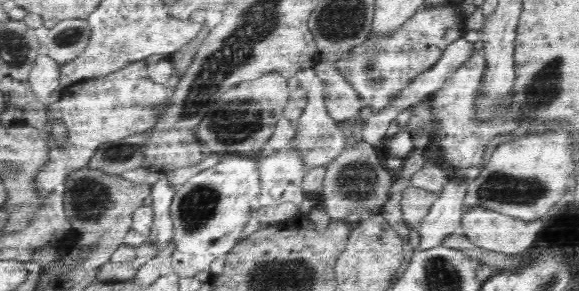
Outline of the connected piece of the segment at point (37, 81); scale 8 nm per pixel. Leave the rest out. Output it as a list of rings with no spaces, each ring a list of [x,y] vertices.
[[[39,56],[37,60],[35,59],[35,66],[29,72],[29,83],[37,100],[45,102],[53,90],[61,88],[59,72],[61,66],[50,56]]]

